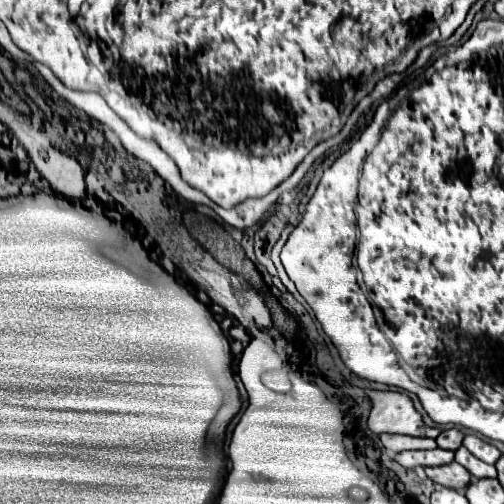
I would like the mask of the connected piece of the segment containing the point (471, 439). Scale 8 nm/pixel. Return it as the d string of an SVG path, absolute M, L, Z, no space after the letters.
M466 435L466 437L464 437L464 447L466 447L474 457L478 457L478 459L482 459L484 463L490 463L490 465L494 465L494 463L502 457L502 453L500 453L494 445L490 445L490 443L482 441L480 437L474 437L474 435Z

